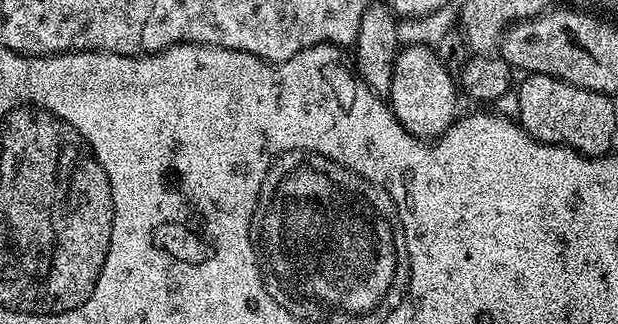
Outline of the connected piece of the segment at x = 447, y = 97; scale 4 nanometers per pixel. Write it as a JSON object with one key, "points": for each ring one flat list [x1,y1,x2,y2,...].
{"points":[[405,46,397,54,394,81,390,85,390,106,398,122,415,139,431,141,440,138,440,134,457,118,456,95,458,83,453,72,448,70,431,46]]}

